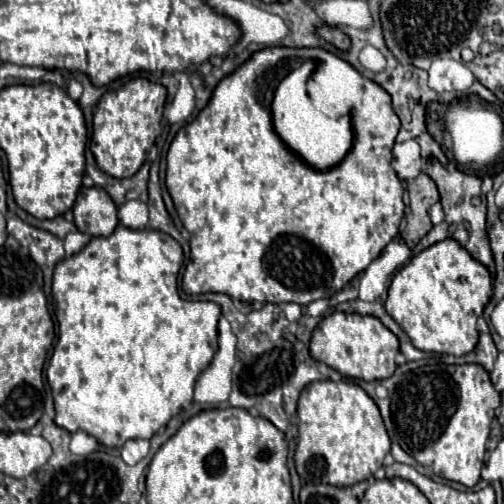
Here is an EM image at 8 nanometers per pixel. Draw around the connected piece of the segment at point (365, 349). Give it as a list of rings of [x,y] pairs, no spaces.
[[[333,312],[333,314],[325,316],[313,330],[309,354],[317,362],[331,366],[345,378],[373,382],[373,380],[385,380],[385,378],[393,376],[393,372],[397,368],[395,356],[399,354],[399,340],[375,316]]]

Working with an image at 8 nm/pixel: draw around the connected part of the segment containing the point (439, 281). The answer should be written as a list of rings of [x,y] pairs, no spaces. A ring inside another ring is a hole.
[[[445,238],[411,258],[391,282],[387,312],[407,332],[413,346],[423,352],[463,356],[479,340],[477,318],[491,298],[491,276],[487,268],[469,256],[457,240]]]

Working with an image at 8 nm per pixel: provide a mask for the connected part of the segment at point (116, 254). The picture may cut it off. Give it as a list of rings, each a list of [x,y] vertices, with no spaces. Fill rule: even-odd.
[[[117,226],[111,236],[91,238],[89,244],[87,244],[81,252],[73,254],[73,256],[61,260],[61,264],[57,264],[57,268],[55,268],[55,272],[53,272],[53,292],[51,292],[51,296],[53,296],[55,316],[57,316],[57,322],[59,322],[59,340],[57,340],[57,346],[55,346],[55,350],[53,350],[53,356],[51,356],[49,366],[47,366],[47,382],[49,382],[49,386],[51,386],[51,394],[53,394],[53,400],[55,400],[55,412],[57,412],[55,422],[57,422],[57,426],[61,426],[61,428],[65,428],[65,430],[69,430],[69,432],[77,432],[77,430],[87,432],[87,434],[95,436],[101,444],[105,444],[105,446],[109,446],[109,448],[121,448],[121,446],[123,446],[127,440],[131,440],[131,438],[145,438],[145,440],[149,440],[149,438],[151,438],[159,428],[163,428],[179,410],[187,410],[187,408],[191,406],[195,380],[197,380],[197,376],[209,366],[209,362],[213,360],[213,356],[215,356],[215,352],[217,352],[217,320],[219,320],[219,316],[221,316],[221,308],[219,308],[219,304],[215,304],[215,302],[189,302],[189,300],[181,300],[181,298],[179,298],[177,277],[181,269],[181,262],[183,262],[183,248],[181,248],[181,244],[179,244],[175,238],[171,238],[169,234],[159,232],[159,230],[153,230],[153,228],[131,230],[131,228],[125,228],[125,226]]]

